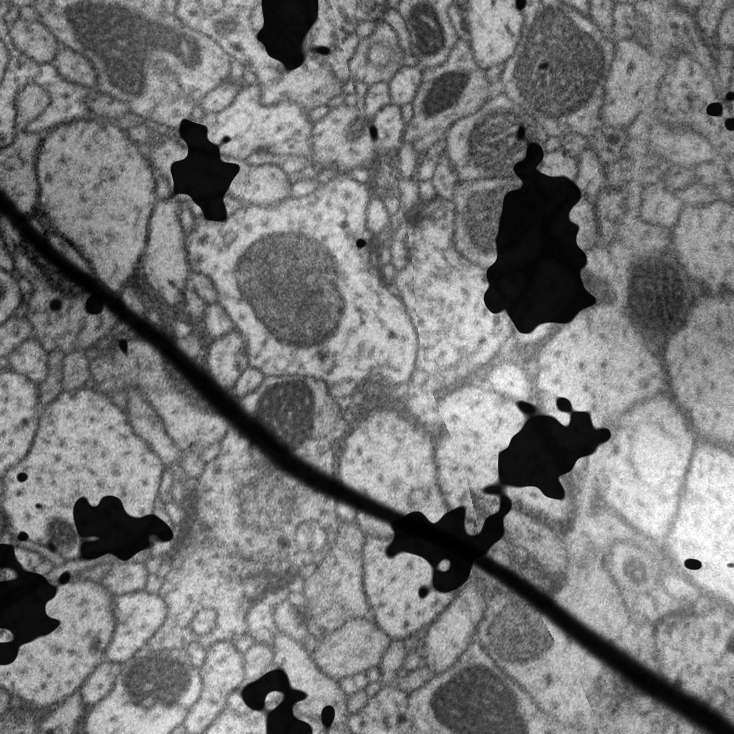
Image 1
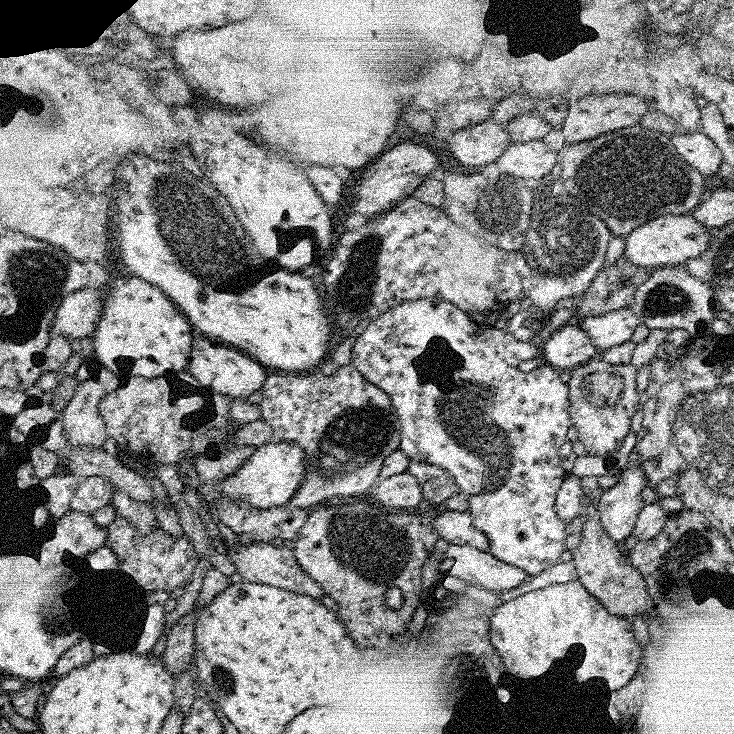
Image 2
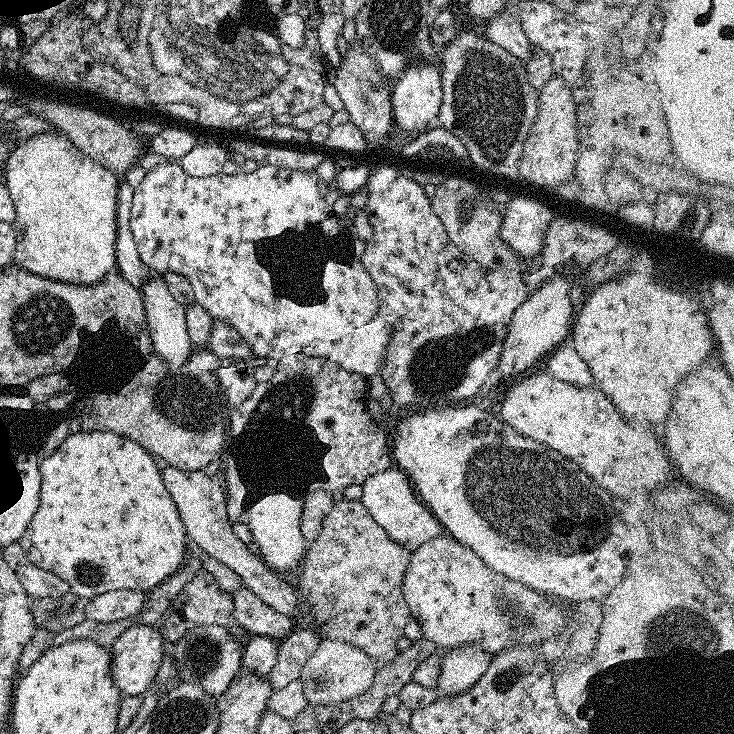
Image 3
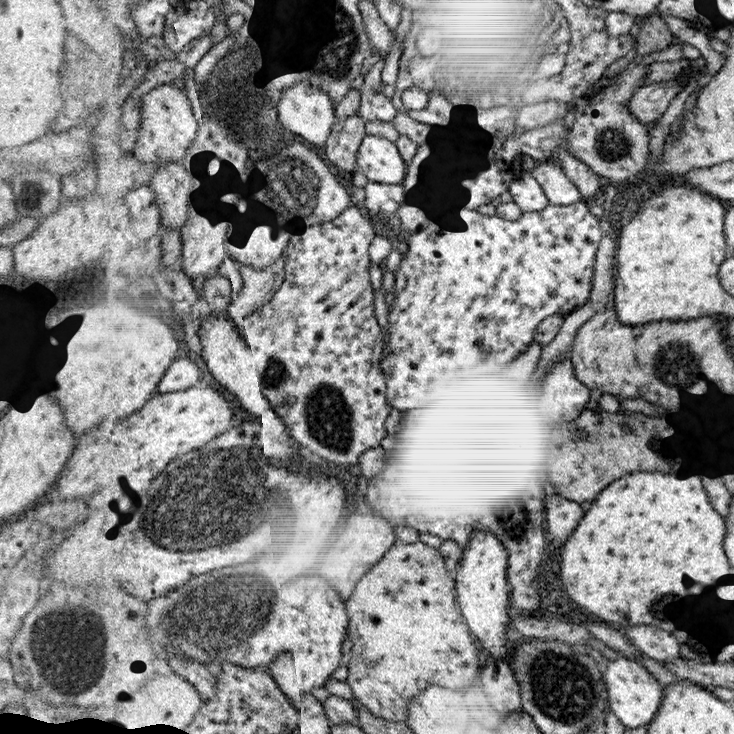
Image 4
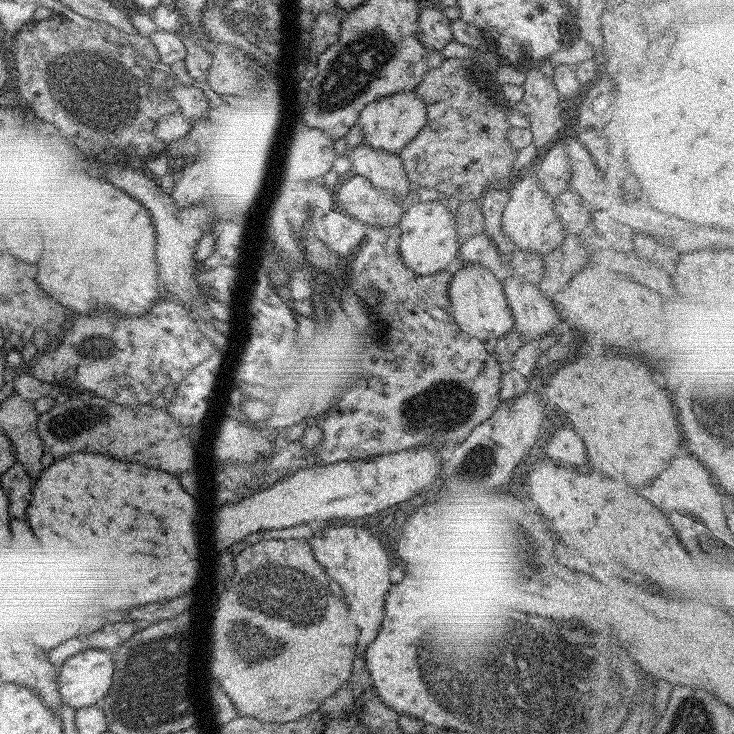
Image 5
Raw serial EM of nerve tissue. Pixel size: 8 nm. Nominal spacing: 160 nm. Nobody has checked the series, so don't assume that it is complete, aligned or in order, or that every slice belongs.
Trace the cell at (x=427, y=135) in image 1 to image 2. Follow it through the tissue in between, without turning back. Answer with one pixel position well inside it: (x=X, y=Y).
(x=612, y=290)

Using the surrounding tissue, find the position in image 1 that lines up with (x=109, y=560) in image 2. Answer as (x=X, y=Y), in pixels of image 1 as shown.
(x=186, y=644)

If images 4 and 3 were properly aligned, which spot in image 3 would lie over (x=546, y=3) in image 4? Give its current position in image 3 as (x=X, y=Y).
(x=172, y=0)

